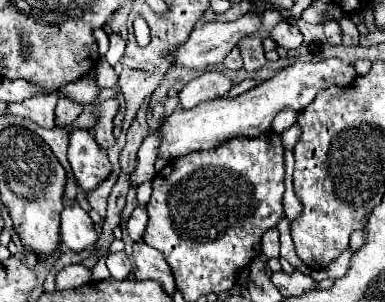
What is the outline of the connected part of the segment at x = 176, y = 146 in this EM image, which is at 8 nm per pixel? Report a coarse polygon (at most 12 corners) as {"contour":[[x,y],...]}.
{"contour":[[338,60],[296,62],[236,98],[162,120],[160,158],[270,132],[282,108],[350,86]]}

